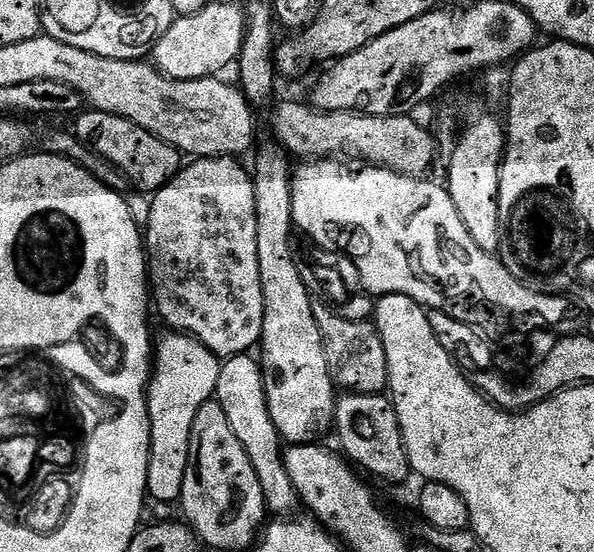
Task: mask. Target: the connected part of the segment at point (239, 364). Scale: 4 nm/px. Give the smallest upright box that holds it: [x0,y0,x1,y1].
[214,353,302,516]

